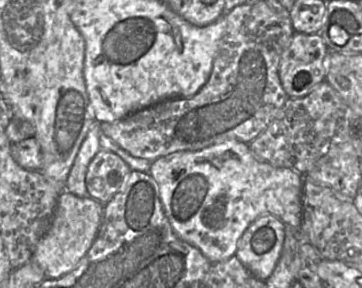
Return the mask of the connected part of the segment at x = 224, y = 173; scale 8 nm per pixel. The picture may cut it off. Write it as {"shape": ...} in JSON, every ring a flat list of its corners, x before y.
{"shape":[[231,139,219,144,211,145,196,151,180,151,151,162,149,174,155,179,159,186,160,197,163,204,164,212,175,234,185,242,198,248,212,264,225,261,236,254,237,244,246,229,256,219,263,215,271,214,281,219,289,228,298,228,303,221,302,194,305,174,299,173,290,168,275,167,270,163,256,157,249,144]]}

